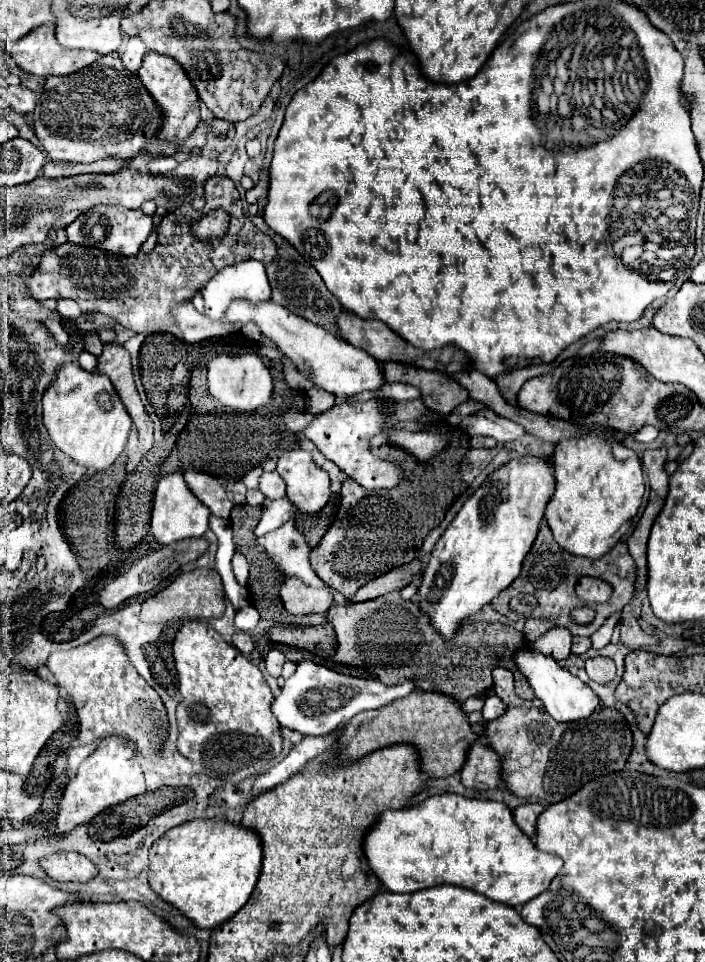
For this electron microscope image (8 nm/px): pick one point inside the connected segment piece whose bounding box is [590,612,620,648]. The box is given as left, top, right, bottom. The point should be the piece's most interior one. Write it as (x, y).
(601, 637)

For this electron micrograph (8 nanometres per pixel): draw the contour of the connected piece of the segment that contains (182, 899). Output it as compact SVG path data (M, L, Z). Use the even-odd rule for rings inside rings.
M200 818L168 830L150 848L152 890L182 910L200 928L216 928L250 898L262 866L262 840L256 830L230 820Z

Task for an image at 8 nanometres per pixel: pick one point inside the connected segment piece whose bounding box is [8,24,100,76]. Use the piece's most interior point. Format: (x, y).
(38, 52)

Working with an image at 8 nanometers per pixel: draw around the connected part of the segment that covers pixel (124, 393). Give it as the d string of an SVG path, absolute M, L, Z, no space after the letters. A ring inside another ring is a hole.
M104 344L104 350L98 356L98 372L112 380L122 404L130 412L140 434L140 450L150 450L154 444L154 424L138 396L128 350L120 344Z

